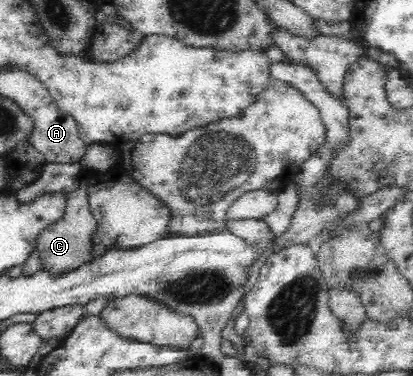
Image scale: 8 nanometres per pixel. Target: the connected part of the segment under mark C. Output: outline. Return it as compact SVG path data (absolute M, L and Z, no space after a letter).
M81 162L66 165L48 163L44 173L34 184L16 191L18 200L24 202L32 202L36 196L40 196L44 192L60 192L66 195L67 202L64 216L56 224L42 230L37 238L38 242L36 242L41 270L51 274L54 278L62 276L62 274L68 274L72 270L78 270L80 266L87 265L95 258L94 250L92 250L94 248L92 234L94 234L97 222L88 204L88 187L90 186L88 173L91 170L85 169L86 167Z

